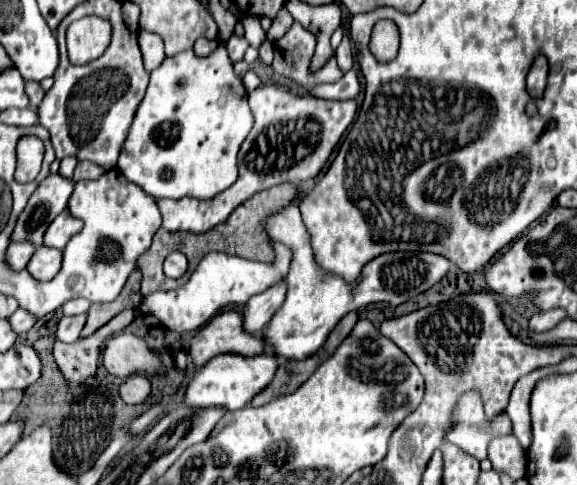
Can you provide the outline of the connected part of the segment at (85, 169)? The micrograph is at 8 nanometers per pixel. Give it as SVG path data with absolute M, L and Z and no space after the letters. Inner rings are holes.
M79 161L77 167L75 167L75 175L73 175L73 181L89 181L89 179L97 179L105 173L103 167L91 163L91 161Z

